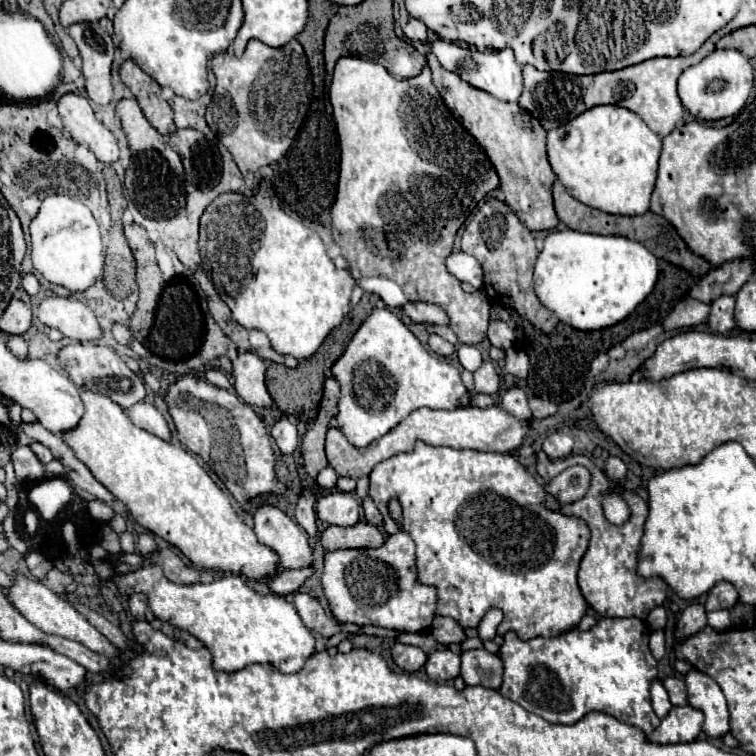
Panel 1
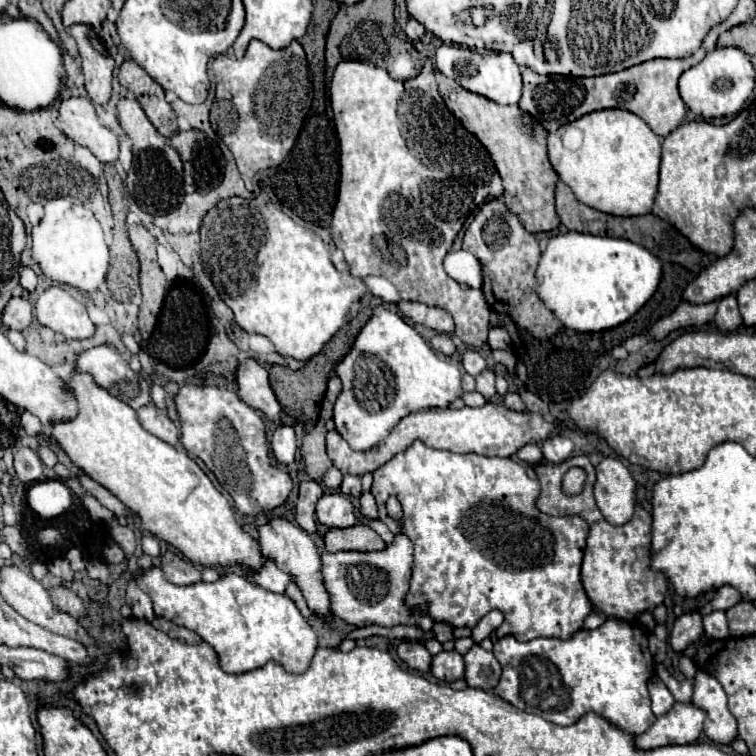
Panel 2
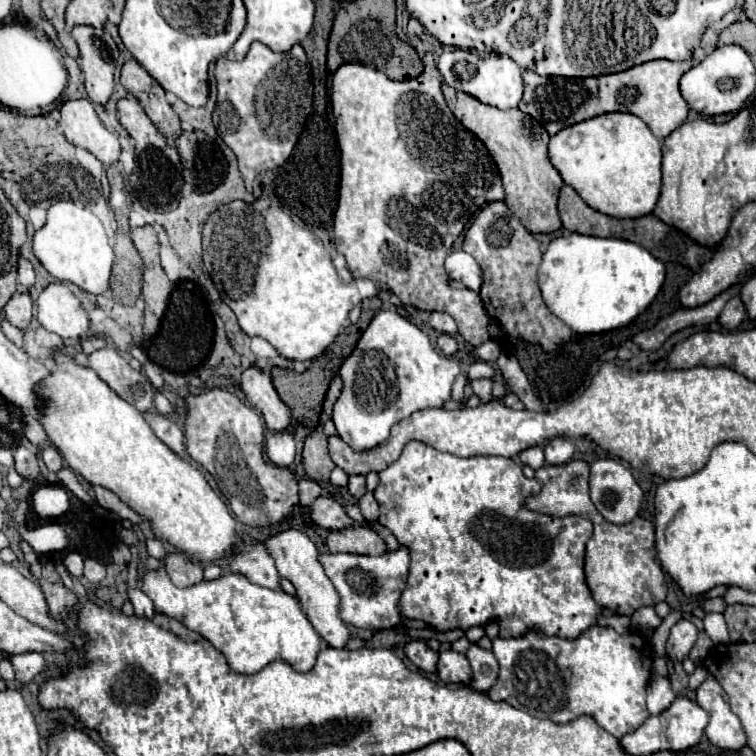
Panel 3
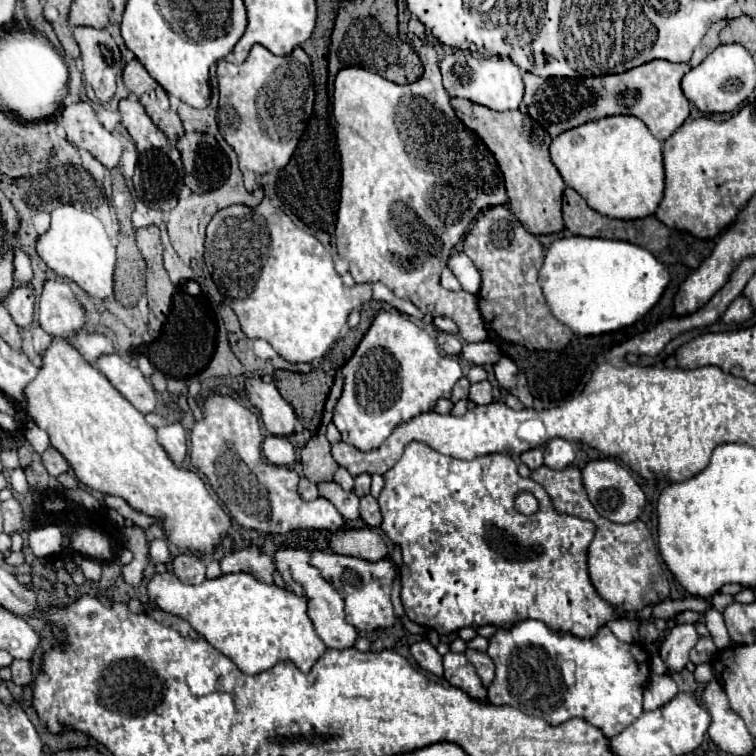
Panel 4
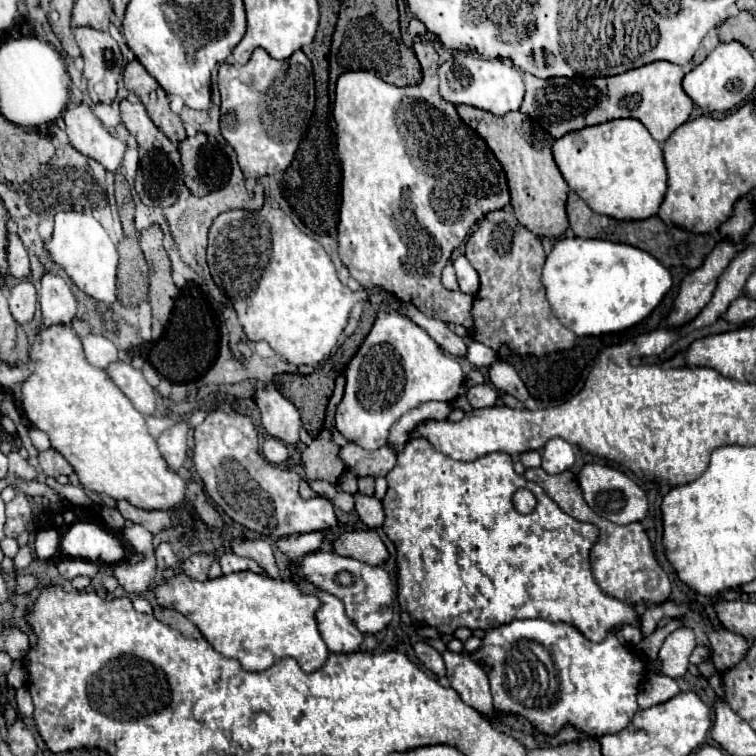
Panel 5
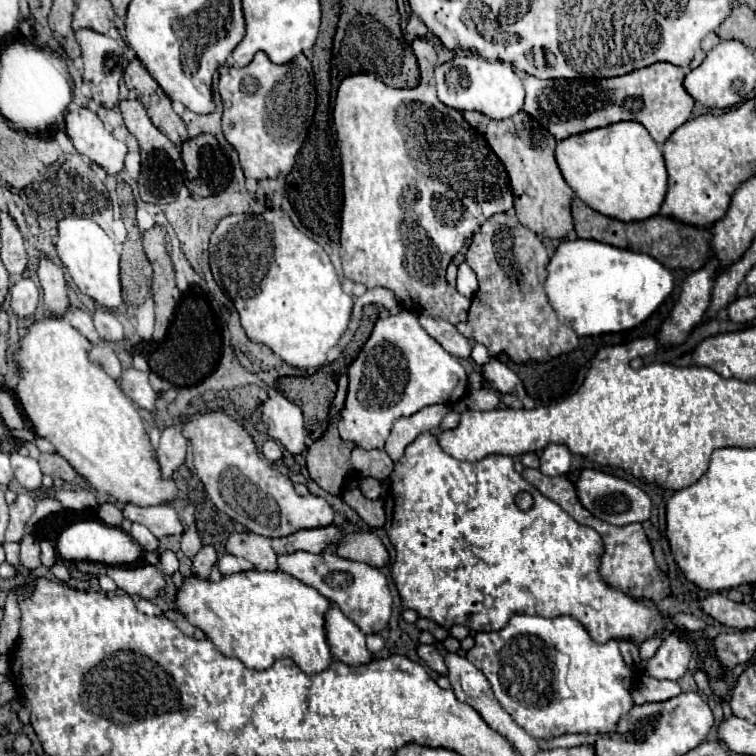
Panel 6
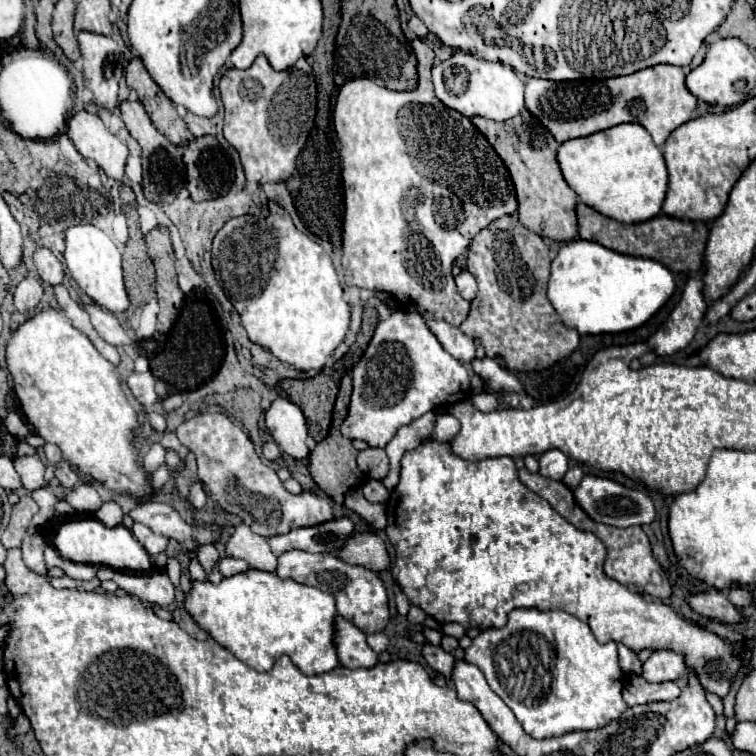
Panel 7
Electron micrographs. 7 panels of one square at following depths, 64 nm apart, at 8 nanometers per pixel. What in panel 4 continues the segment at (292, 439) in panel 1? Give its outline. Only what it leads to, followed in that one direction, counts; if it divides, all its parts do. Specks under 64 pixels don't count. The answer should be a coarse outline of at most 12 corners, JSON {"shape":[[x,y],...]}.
{"shape":[[268,436],[264,456],[276,466],[290,466],[296,450],[286,436]]}

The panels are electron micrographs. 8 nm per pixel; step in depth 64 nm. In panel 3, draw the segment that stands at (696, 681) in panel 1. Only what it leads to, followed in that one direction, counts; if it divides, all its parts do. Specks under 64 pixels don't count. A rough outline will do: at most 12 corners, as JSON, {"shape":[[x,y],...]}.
{"shape":[[708,676],[696,702],[710,714],[706,736],[722,750],[746,744],[728,696]]}

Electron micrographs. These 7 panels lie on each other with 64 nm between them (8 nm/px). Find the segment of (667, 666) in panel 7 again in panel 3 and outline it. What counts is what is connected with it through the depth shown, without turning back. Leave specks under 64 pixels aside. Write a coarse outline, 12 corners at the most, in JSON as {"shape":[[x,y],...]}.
{"shape":[[678,620],[666,642],[666,656],[684,660],[698,638],[690,620]]}

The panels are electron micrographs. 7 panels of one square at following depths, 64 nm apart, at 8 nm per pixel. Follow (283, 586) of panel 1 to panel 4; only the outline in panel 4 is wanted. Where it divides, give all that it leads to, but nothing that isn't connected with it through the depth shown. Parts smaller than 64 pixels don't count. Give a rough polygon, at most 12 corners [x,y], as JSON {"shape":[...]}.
{"shape":[[256,544],[222,558],[222,574],[250,572],[274,584],[272,554]]}

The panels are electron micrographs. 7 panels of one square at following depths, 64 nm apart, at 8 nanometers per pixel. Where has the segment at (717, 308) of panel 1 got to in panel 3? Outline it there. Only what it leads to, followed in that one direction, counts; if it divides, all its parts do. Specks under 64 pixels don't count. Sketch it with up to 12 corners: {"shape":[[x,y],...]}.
{"shape":[[732,296],[720,312],[722,328],[734,330],[746,320],[740,296]]}

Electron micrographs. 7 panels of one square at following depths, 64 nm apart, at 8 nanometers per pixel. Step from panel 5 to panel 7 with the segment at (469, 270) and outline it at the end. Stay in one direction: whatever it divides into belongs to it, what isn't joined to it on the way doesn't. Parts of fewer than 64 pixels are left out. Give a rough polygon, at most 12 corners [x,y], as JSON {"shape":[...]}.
{"shape":[[468,270],[456,276],[456,286],[468,302],[476,296],[476,278]]}

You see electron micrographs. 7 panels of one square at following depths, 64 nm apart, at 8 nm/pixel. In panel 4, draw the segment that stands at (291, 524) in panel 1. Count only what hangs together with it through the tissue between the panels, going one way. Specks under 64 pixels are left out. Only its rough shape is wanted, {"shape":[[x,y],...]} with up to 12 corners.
{"shape":[[282,544],[276,570],[326,648],[352,648],[356,628],[344,620],[344,600],[318,568],[312,550]]}

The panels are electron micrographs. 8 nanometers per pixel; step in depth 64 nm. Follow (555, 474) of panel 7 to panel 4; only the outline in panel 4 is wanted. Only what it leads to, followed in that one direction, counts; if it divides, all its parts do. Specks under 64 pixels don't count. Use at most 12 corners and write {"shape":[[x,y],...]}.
{"shape":[[564,438],[544,448],[544,464],[562,470],[574,462],[574,448]]}

